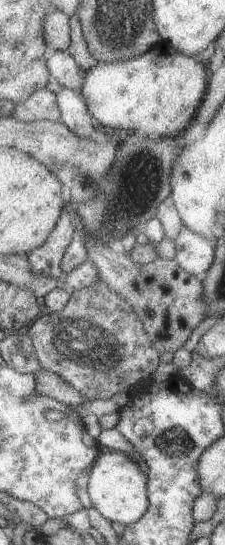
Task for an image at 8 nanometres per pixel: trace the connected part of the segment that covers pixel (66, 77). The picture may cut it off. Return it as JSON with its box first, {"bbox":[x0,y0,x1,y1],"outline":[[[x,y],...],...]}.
{"bbox":[47,50,86,90],"outline":[[[68,50],[50,51],[47,56],[47,68],[51,78],[60,86],[70,90],[80,90],[86,72],[78,66]]]}

